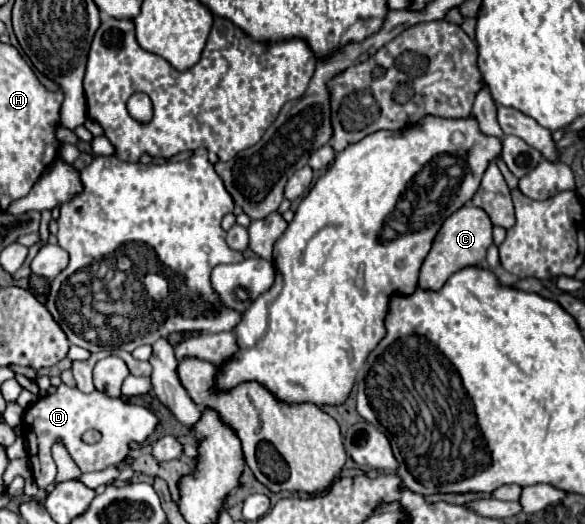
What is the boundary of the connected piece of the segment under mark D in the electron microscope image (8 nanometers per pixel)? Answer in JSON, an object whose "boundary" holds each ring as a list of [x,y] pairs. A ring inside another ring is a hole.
{"boundary":[[[59,384],[53,394],[39,398],[31,408],[27,408],[23,416],[25,440],[27,440],[35,484],[43,490],[55,482],[57,466],[51,456],[51,446],[55,442],[63,442],[63,446],[67,448],[75,464],[81,468],[81,472],[97,472],[125,460],[129,454],[129,444],[131,442],[141,444],[147,436],[155,432],[157,424],[159,424],[157,416],[143,406],[125,402],[121,398],[113,398],[101,390],[83,394],[79,388]],[[91,428],[97,428],[103,434],[103,438],[95,444],[85,444],[81,436],[85,430],[91,430]]]}

